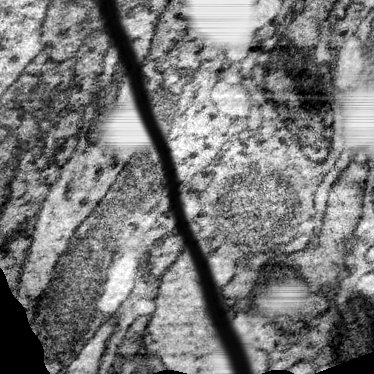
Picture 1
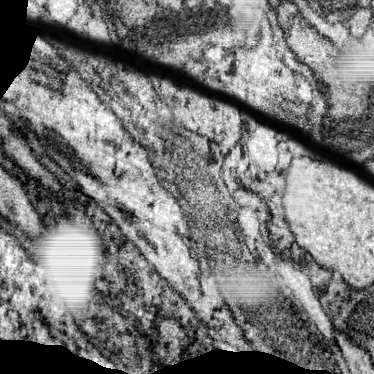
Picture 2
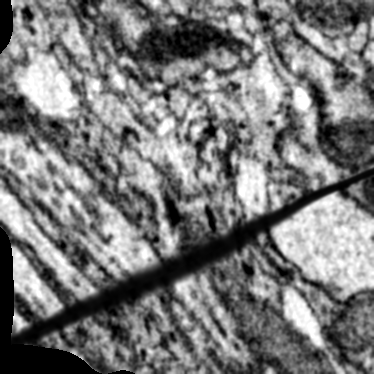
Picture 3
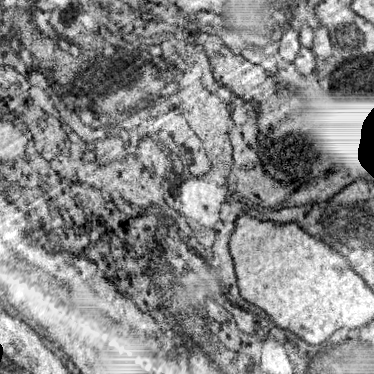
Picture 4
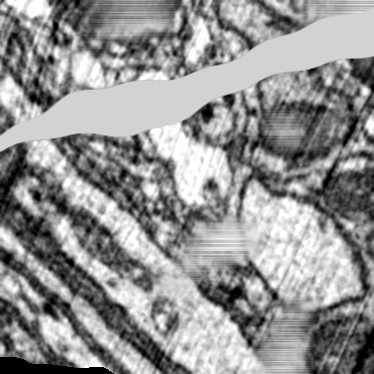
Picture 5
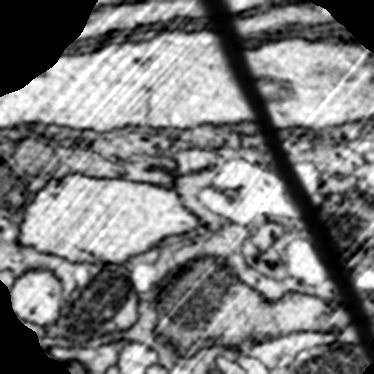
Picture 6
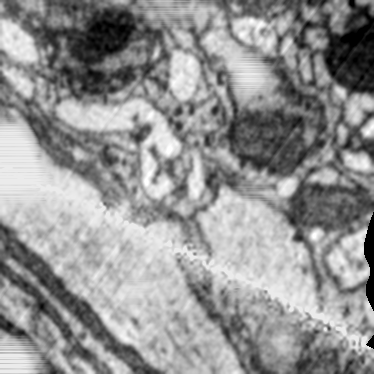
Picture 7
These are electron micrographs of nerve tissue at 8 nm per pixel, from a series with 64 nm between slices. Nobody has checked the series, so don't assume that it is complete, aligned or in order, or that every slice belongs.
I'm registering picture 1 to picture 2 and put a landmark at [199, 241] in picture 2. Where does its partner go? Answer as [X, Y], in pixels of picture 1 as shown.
[113, 180]

